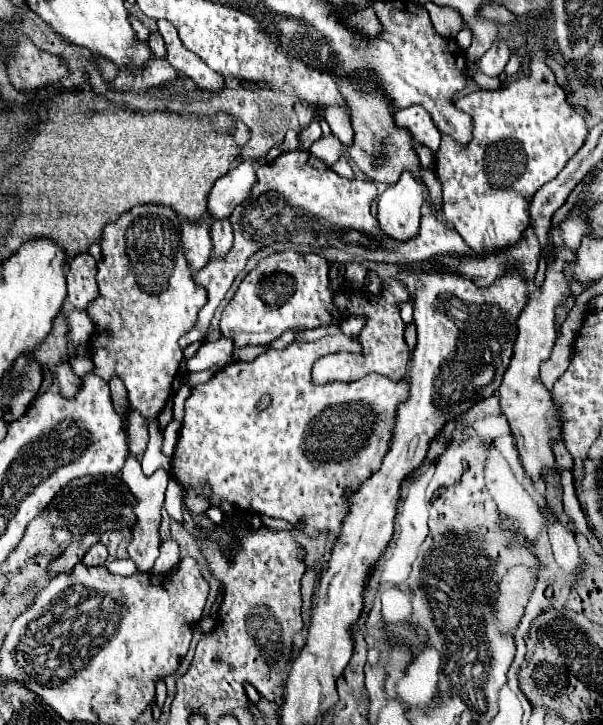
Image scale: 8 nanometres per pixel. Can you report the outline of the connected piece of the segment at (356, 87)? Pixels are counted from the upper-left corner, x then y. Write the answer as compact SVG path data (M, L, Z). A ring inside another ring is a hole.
M350 76L336 78L336 84L348 104L348 112L354 128L354 140L350 146L344 146L334 134L322 136L318 142L310 146L310 154L326 162L328 166L338 162L340 156L348 156L370 180L384 184L394 184L398 180L398 174L402 174L402 170L420 170L420 160L414 152L412 134L394 122L394 110L390 106L388 96L378 88L368 90L368 86L358 84Z

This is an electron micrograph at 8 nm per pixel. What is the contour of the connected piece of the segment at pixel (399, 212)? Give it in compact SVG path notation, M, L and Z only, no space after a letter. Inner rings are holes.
M404 172L400 180L378 198L378 222L384 234L396 240L418 232L420 208L426 202L426 186L420 176Z

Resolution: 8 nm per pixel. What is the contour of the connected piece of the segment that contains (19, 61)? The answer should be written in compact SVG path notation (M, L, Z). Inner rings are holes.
M18 34L18 46L14 48L14 58L8 62L8 74L14 88L34 90L66 78L68 70L58 56L38 50L26 36Z

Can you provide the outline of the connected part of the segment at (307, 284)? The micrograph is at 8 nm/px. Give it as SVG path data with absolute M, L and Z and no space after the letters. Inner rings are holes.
M296 250L276 252L258 262L240 282L236 294L222 312L220 330L224 336L232 338L236 346L260 344L278 338L288 330L318 328L330 326L330 322L340 322L352 316L364 316L366 324L358 334L362 346L360 354L338 352L320 358L313 366L312 380L317 384L326 384L330 380L352 382L366 374L382 374L394 382L406 376L410 350L406 350L404 328L406 324L400 318L400 304L410 300L410 292L402 280L392 278L390 284L384 284L378 294L366 290L354 290L348 284L340 284L332 290L330 286L330 264L318 254L300 254Z

